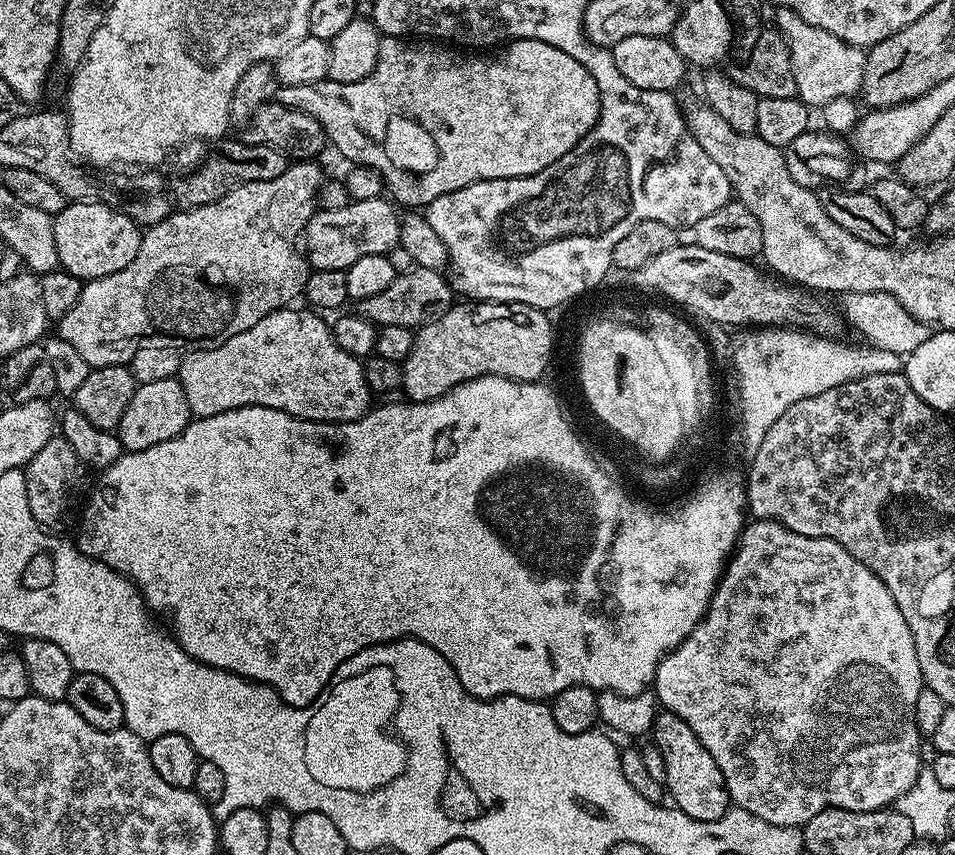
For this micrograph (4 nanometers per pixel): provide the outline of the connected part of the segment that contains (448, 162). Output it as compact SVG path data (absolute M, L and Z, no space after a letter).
M381 35L378 42L378 60L374 70L366 74L358 82L334 82L327 78L318 82L306 82L302 86L286 86L280 84L275 89L275 103L282 106L290 106L294 110L302 110L302 114L310 114L314 122L322 126L327 143L332 144L345 156L349 165L361 164L367 168L378 170L384 178L384 187L387 195L391 197L397 205L408 210L424 210L434 198L442 194L450 194L454 190L462 190L474 182L483 180L505 180L506 178L522 178L523 176L533 176L546 166L558 162L558 158L565 156L588 131L595 126L600 117L600 95L598 94L598 82L578 62L578 58L570 58L566 50L558 50L558 46L550 46L550 42L538 42L537 40L513 39L511 42L500 46L497 52L492 52L489 56L467 56L467 51L456 46L449 46L444 42L417 42L412 38L403 36Z

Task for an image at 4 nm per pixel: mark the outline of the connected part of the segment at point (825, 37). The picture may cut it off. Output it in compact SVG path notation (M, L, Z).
M776 8L774 19L776 27L788 43L796 96L799 99L809 106L821 106L836 98L855 97L859 93L866 59L865 49L850 46L842 42L842 38L834 38L834 34L818 26L810 26L810 22L789 8Z

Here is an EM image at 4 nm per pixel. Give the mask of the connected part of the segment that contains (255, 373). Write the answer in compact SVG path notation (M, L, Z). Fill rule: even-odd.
M296 307L279 308L277 312L266 314L266 318L254 322L250 330L226 338L222 346L185 351L178 379L193 417L213 416L246 406L266 406L297 416L299 420L341 424L361 420L368 413L374 404L374 393L366 382L361 357L346 354L346 350L338 346L329 321L323 315L312 310L303 312Z

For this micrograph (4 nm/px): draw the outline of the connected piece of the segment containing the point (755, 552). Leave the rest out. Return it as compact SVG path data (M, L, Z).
M757 519L743 525L716 586L716 593L708 604L708 612L673 652L664 655L654 681L659 707L682 718L682 722L698 734L698 742L710 750L710 758L718 762L718 770L722 770L728 787L729 801L737 808L750 810L750 814L758 814L758 818L766 822L791 828L800 828L810 822L814 814L827 808L845 808L855 812L887 808L895 805L896 799L914 786L922 770L922 737L916 724L916 703L921 687L918 654L914 650L910 626L906 626L902 610L898 610L884 583L838 542L794 534L779 520Z

